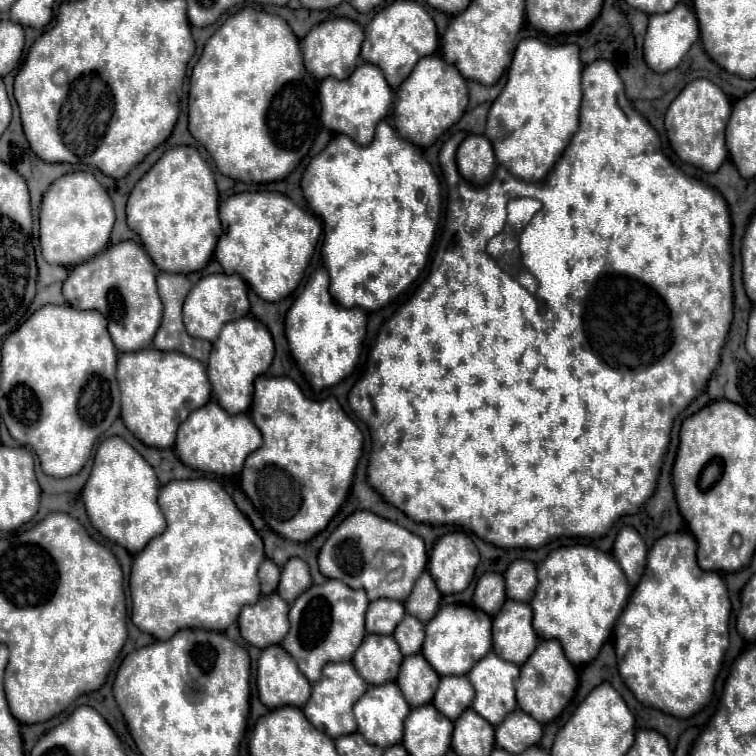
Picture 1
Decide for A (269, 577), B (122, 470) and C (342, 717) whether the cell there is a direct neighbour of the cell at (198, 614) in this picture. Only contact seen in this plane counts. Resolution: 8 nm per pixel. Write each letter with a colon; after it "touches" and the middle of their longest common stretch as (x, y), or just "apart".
A: touches (258, 576)
B: touches (164, 519)
C: apart

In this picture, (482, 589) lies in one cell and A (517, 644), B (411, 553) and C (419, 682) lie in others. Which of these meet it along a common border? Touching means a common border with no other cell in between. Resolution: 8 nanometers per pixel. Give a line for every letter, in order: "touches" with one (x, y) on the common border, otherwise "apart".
A: touches (500, 608)
B: apart
C: apart

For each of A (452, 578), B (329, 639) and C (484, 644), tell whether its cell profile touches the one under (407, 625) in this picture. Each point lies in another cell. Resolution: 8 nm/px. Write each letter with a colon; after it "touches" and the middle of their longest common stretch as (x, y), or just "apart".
A: apart
B: apart
C: touches (424, 637)

